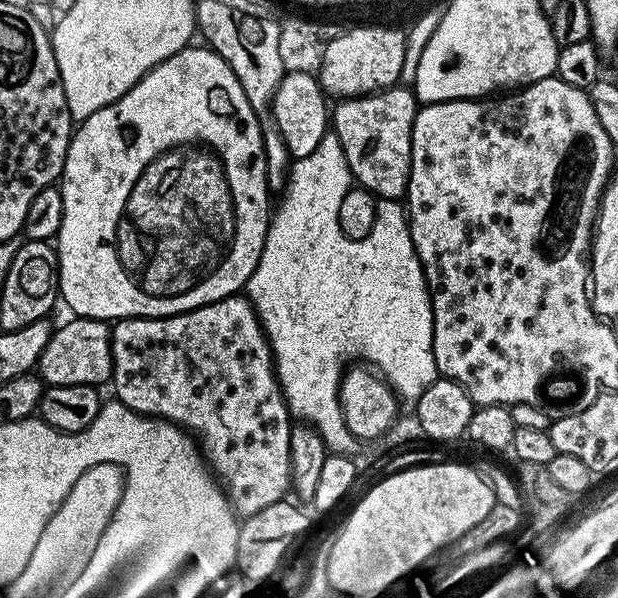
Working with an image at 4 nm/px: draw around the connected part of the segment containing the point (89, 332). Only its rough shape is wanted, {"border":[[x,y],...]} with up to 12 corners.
{"border":[[88,316],[54,330],[36,365],[53,386],[111,379],[109,327]]}

